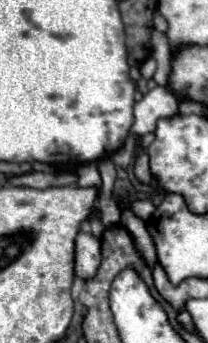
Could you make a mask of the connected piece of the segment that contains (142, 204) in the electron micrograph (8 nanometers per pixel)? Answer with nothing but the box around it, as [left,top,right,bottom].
[130,200,156,220]

